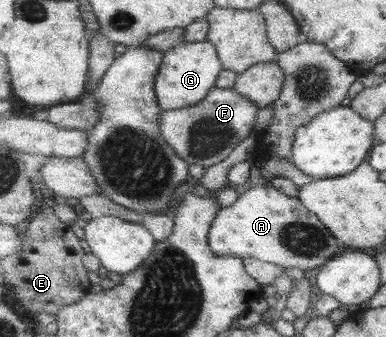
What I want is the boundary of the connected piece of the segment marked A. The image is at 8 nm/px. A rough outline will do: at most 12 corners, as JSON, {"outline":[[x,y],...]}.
{"outline":[[271,180],[218,210],[210,247],[313,270],[341,241]]}

